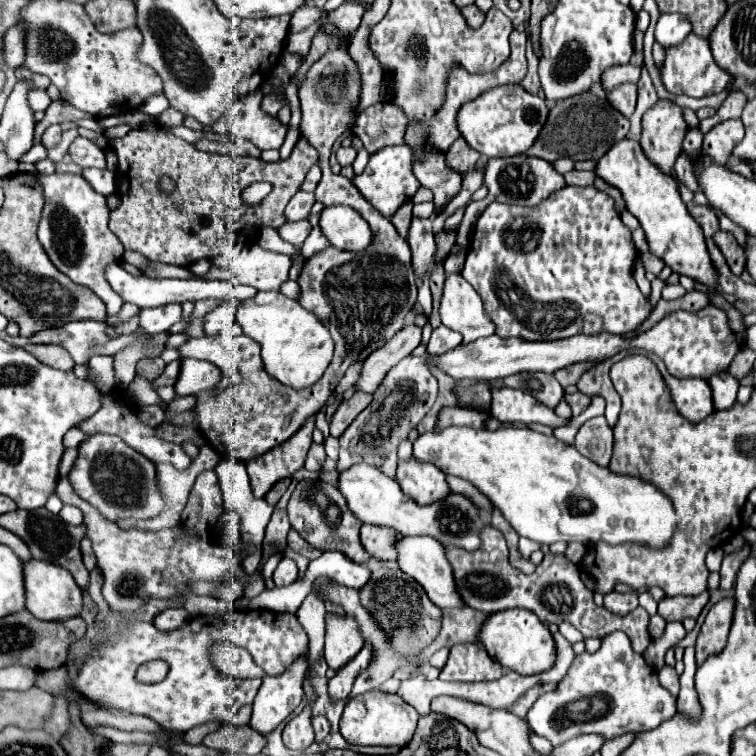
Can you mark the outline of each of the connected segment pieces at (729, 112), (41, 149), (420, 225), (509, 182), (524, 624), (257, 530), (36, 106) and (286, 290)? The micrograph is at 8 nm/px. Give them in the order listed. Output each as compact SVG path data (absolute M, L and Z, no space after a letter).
M730 92L728 98L724 100L724 104L720 106L720 110L712 116L700 122L700 132L708 132L712 126L724 122L724 120L732 120L732 118L740 118L742 110L746 104L746 96L742 92Z
M40 141L34 144L30 151L20 158L19 162L35 164L45 158L47 158L47 150Z
M414 218L410 232L408 232L408 244L412 248L412 266L418 278L424 278L434 254L436 254L436 244L434 244L434 232L432 232L432 220L420 220Z
M502 156L490 158L486 162L484 184L488 186L488 196L482 202L484 206L492 200L508 202L508 204L538 204L540 200L548 198L554 190L564 188L564 176L546 160L532 158L532 156Z
M504 610L504 612L492 614L488 618L488 626L484 624L482 644L494 660L498 660L504 668L514 670L522 676L548 672L556 662L554 636L550 634L548 626L542 624L534 612L528 612L528 610Z
M222 458L218 462L218 466L214 468L214 472L220 478L222 490L224 490L224 506L226 510L234 510L240 516L240 536L242 536L242 566L247 574L254 572L259 566L262 559L262 545L264 542L264 530L266 524L270 522L272 516L272 506L266 504L266 500L256 498L250 490L248 484L248 474L246 474L246 466L240 460L232 460L232 458Z
M32 90L28 94L28 104L30 108L36 112L36 110L46 110L50 106L52 98L48 96L48 90Z
M288 280L288 282L284 282L282 284L282 288L280 288L280 292L286 296L286 298L290 298L290 300L300 300L300 286L294 282L294 280Z

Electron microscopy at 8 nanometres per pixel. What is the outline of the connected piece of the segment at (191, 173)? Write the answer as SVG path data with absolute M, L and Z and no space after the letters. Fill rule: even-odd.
M152 124L146 130L130 130L124 138L110 142L110 146L112 150L116 150L116 156L118 156L116 182L118 182L118 196L120 196L120 206L110 212L112 232L120 238L126 250L140 252L152 262L174 264L182 268L190 268L190 264L194 264L200 258L210 258L210 260L216 258L220 254L220 244L226 240L240 246L252 246L254 242L258 242L260 230L264 226L280 228L282 224L286 224L284 208L288 200L300 190L310 166L318 160L316 148L308 144L308 140L304 138L296 142L288 158L276 160L276 162L264 162L262 158L254 158L254 156L200 152L192 144L166 132L166 128L160 124ZM162 176L168 176L174 182L172 192L164 192L160 188ZM256 180L270 182L274 190L264 200L264 204L248 208L242 204L240 194L248 184Z

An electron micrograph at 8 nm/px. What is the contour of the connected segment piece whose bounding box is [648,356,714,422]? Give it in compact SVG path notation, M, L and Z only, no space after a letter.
M648 356L666 380L668 388L672 390L672 400L678 412L690 420L700 422L714 412L712 404L712 390L704 378L674 378L670 375L664 363L657 356Z

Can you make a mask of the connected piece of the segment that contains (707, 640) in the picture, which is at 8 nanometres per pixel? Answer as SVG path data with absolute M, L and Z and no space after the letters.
M722 598L710 608L696 640L696 664L704 660L704 656L720 652L732 626L734 610L736 610L734 598Z

